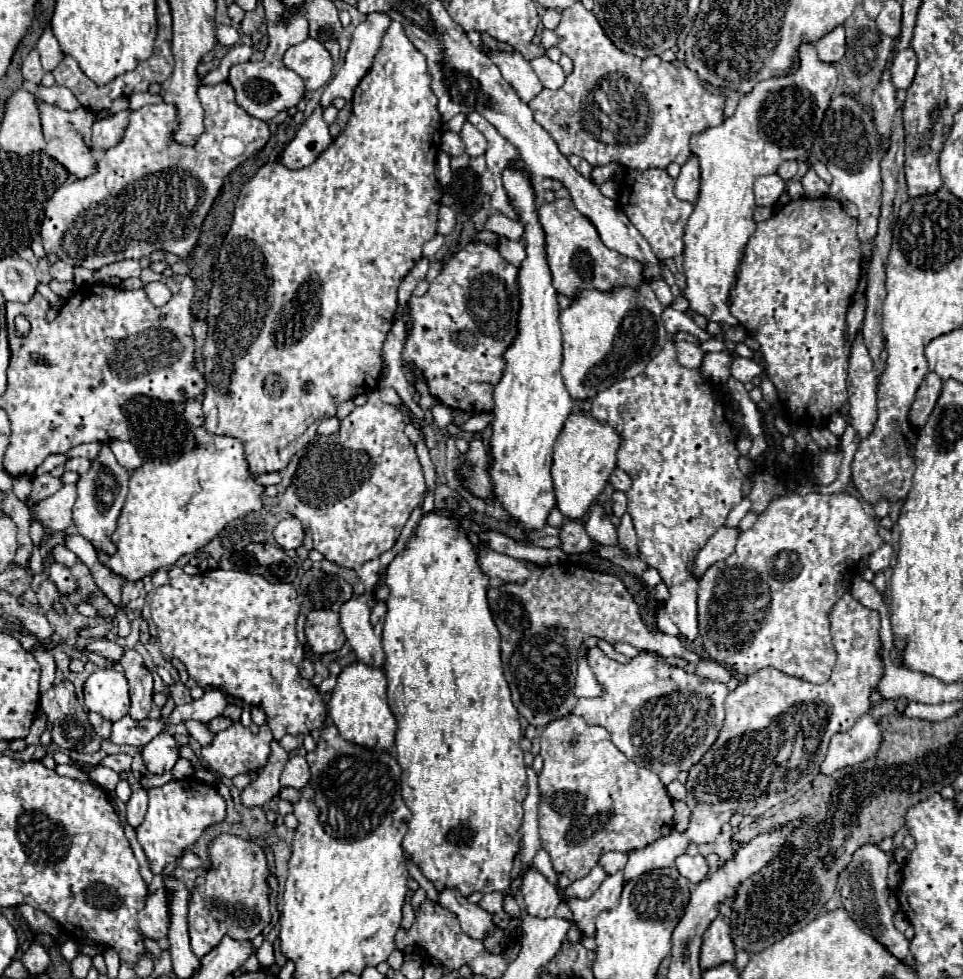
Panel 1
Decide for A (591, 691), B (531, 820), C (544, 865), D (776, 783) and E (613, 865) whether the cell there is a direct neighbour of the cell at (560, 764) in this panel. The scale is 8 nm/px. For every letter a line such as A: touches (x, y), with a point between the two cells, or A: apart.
A: apart
B: touches (538, 812)
C: touches (550, 859)
D: touches (652, 843)
E: touches (610, 851)

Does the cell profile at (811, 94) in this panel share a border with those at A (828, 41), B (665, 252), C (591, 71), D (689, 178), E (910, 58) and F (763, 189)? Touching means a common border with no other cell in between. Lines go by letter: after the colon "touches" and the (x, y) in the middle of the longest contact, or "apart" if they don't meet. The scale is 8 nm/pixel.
A: touches (822, 59)
B: touches (684, 229)
C: touches (700, 131)
D: touches (700, 178)
E: apart
F: touches (754, 183)

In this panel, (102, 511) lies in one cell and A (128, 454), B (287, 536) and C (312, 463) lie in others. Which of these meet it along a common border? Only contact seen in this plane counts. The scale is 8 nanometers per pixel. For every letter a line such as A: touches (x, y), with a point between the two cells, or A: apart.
A: touches (117, 460)
B: apart
C: apart

